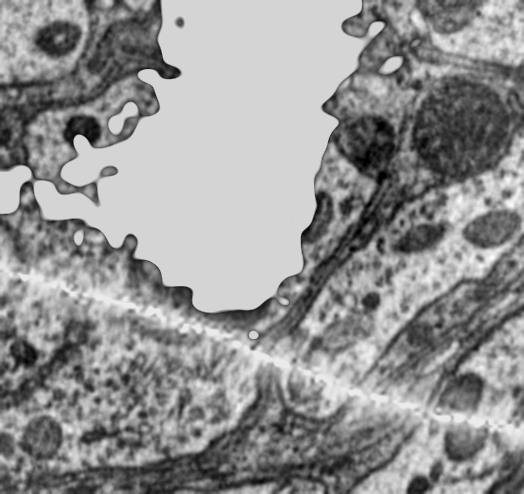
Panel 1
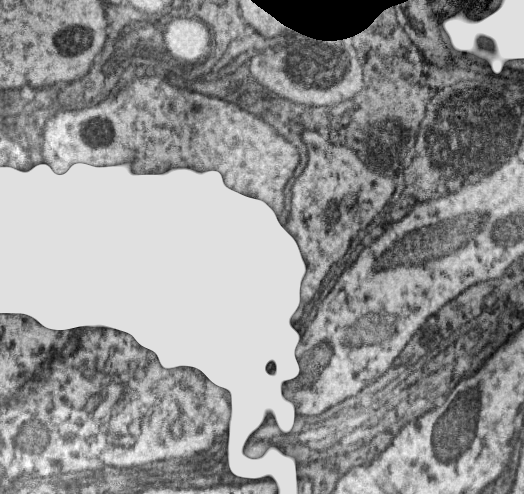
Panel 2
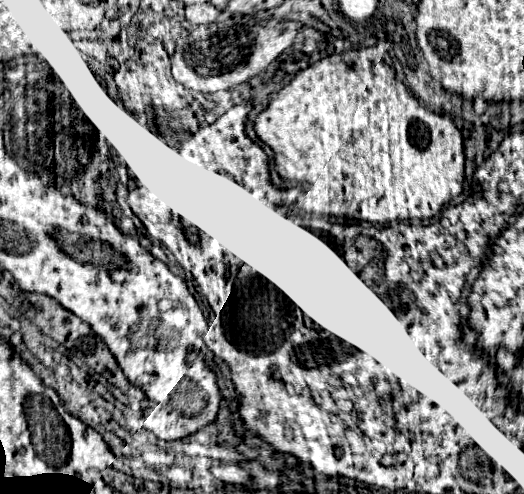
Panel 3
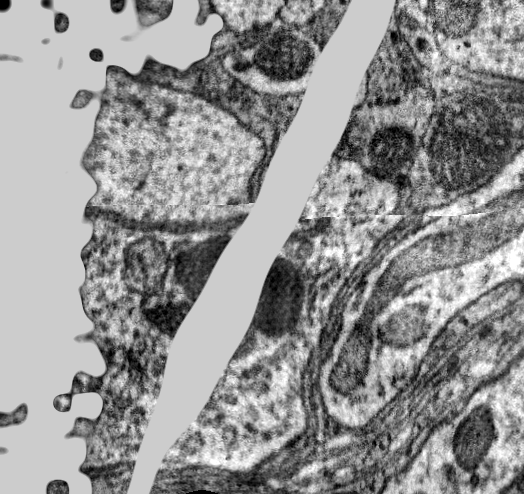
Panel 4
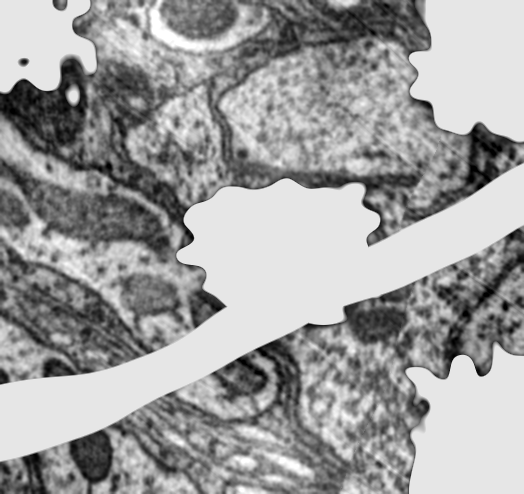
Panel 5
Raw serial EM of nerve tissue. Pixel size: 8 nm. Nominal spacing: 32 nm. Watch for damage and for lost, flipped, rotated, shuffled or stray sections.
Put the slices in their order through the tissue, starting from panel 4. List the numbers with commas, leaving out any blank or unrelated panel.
4, 5, 2, 3, 1

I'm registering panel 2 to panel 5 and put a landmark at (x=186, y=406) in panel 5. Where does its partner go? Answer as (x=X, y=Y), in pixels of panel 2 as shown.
(x=350, y=399)

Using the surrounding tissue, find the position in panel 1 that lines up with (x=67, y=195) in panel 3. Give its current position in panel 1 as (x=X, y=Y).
(x=440, y=187)

